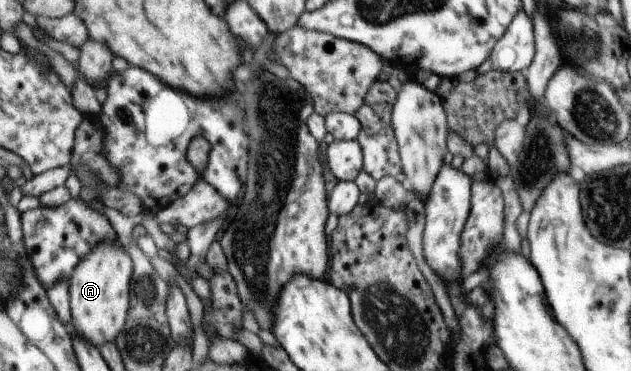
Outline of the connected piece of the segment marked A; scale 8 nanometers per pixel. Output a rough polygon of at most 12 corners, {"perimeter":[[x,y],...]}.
{"perimeter":[[97,245],[69,281],[72,326],[97,348],[116,342],[131,259]]}

